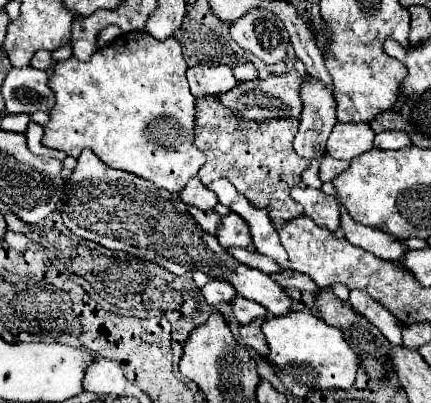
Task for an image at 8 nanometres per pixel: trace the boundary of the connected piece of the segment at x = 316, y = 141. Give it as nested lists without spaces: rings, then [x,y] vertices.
[[[314,77],[302,83],[300,131],[294,139],[294,151],[304,159],[318,159],[326,153],[326,141],[336,125],[336,105],[332,93]]]

